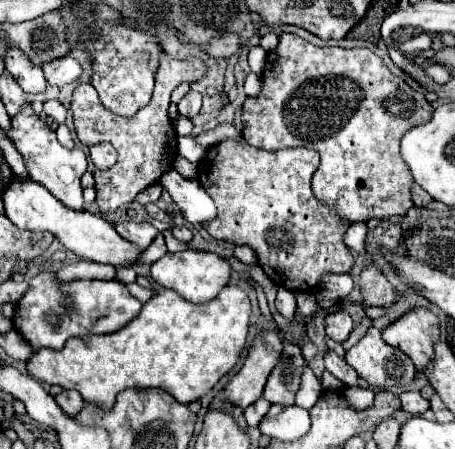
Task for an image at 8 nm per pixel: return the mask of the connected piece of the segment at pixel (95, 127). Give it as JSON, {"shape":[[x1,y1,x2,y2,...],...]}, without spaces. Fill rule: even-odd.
{"shape":[[167,53,161,55,161,65,155,79,153,97,147,107,139,109,133,117,117,117,109,109,103,107,103,103,97,97,97,91,89,83,77,85,71,101,73,109,73,123,79,141,86,146,97,143,111,143,119,153,119,161,107,169,107,171,95,171,95,189,97,189,97,205,101,213,115,211,121,205,133,203,137,193,147,189,149,185,157,183,161,175,171,167,171,159,175,155,177,147,177,133,175,127,167,115,169,109,169,97,173,89,181,83,193,83,205,75,205,65,201,59,173,59],[165,147,169,147,169,153,165,153]]}

